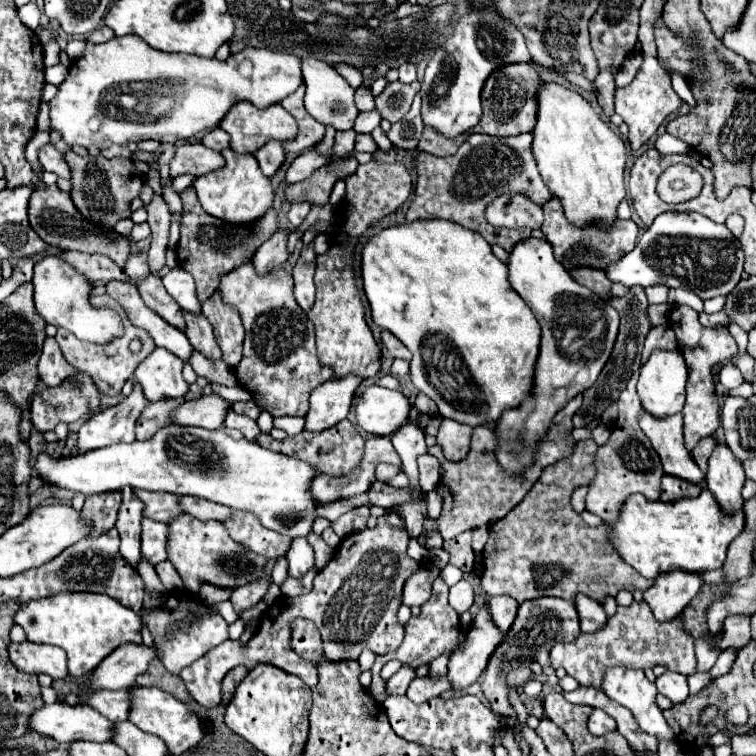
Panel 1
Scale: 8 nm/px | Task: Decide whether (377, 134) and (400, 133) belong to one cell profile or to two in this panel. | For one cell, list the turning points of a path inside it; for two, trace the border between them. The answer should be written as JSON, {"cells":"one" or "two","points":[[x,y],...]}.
{"cells":"two","points":[[386,133],[387,138],[389,138],[389,140],[391,140],[391,142],[394,145]]}

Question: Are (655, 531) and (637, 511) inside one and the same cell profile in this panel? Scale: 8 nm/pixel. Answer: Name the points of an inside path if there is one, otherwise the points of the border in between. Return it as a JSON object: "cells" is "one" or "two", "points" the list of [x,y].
{"cells":"one","points":[[645,521]]}

